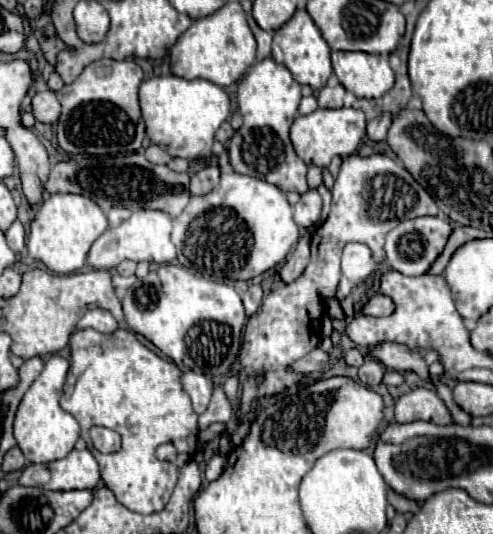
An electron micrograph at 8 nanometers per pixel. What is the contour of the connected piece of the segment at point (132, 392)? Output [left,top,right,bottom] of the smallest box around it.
[61,329,199,515]

